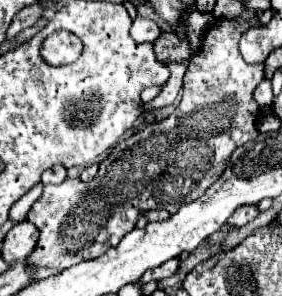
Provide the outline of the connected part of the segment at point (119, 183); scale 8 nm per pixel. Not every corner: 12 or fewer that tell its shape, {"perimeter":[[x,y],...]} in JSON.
{"perimeter":[[217,20],[171,116],[91,182],[45,186],[37,280],[101,256],[169,214],[257,136],[241,24]]}

